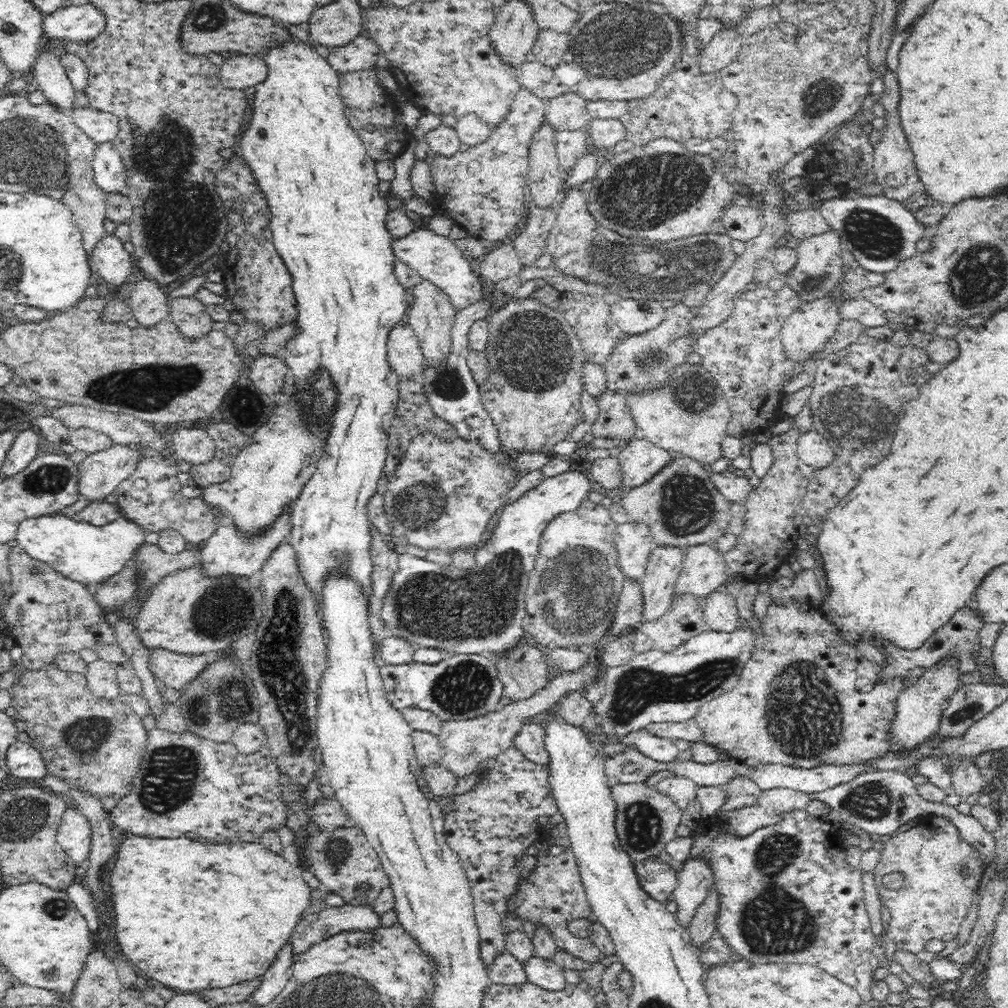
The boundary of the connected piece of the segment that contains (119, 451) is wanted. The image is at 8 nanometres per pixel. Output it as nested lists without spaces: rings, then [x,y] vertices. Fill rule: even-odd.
[[[113,443],[107,450],[88,455],[79,465],[79,489],[92,501],[100,501],[116,490],[150,454],[143,444]]]

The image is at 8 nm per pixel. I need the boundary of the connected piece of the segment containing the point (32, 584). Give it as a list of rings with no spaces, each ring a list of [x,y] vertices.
[[[20,545],[9,548],[8,566],[11,572],[10,596],[4,608],[5,622],[11,629],[10,635],[21,646],[24,655],[19,663],[28,670],[40,670],[52,662],[54,654],[76,652],[82,648],[104,648],[110,646],[110,663],[121,665],[128,658],[116,642],[113,626],[106,622],[103,606],[95,599],[83,582],[64,576],[47,562],[32,558]]]

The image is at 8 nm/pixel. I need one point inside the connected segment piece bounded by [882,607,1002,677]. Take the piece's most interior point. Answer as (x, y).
(965, 633)

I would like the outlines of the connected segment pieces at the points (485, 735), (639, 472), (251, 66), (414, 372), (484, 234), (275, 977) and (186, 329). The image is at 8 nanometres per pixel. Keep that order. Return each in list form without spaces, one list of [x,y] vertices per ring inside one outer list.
[[[587,665],[578,674],[562,673],[558,675],[546,685],[545,689],[536,692],[531,698],[516,701],[512,706],[506,706],[502,710],[486,713],[477,718],[444,721],[441,732],[437,735],[438,741],[443,746],[443,756],[440,763],[444,764],[457,777],[477,774],[482,770],[483,763],[488,758],[495,758],[497,754],[504,752],[511,746],[511,741],[523,726],[524,720],[533,718],[546,710],[551,710],[561,697],[571,691],[584,690],[601,673],[602,670],[595,670],[593,666]]]
[[[637,435],[617,456],[621,472],[619,486],[623,489],[640,486],[650,480],[670,458],[669,451]]]
[[[237,55],[222,62],[218,82],[227,89],[243,90],[266,78],[266,64],[255,55]]]
[[[397,324],[388,332],[386,363],[400,378],[419,378],[425,370],[418,339],[408,325]]]
[[[521,88],[512,98],[506,116],[492,128],[488,138],[472,147],[462,147],[453,157],[430,154],[425,160],[431,168],[437,198],[450,213],[455,225],[483,241],[505,238],[522,220],[527,192],[528,146],[545,124],[545,102]]]
[[[290,938],[280,946],[280,952],[277,952],[274,962],[268,966],[260,986],[251,994],[251,1000],[265,1005],[271,1003],[283,991],[293,973],[296,956],[293,944]]]
[[[178,296],[169,301],[169,318],[186,336],[198,338],[213,327],[206,306],[193,296]]]

